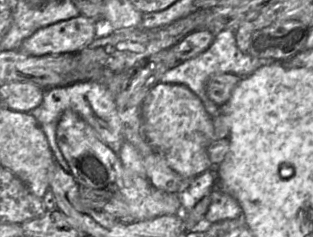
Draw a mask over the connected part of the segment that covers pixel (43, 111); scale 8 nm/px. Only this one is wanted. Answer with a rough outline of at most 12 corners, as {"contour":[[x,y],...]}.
{"contour":[[85,80],[44,90],[30,113],[55,162],[70,173],[57,145],[62,113],[75,111],[116,154],[124,143],[114,95]]}

